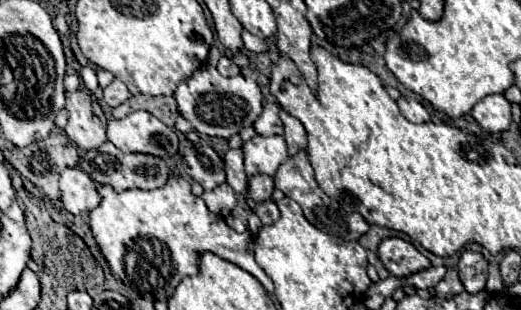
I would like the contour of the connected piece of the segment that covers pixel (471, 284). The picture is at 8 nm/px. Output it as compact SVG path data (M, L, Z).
M463 251L461 259L459 259L459 277L461 277L461 283L463 287L469 291L469 293L479 293L485 289L485 283L487 283L487 259L477 253L477 251Z

